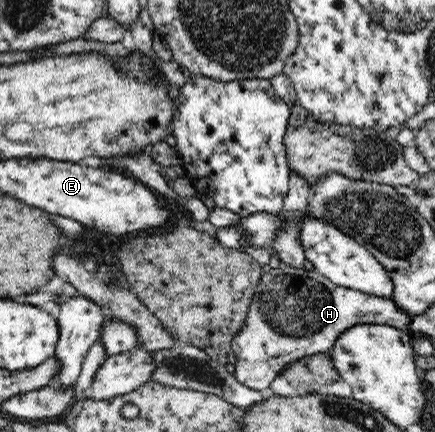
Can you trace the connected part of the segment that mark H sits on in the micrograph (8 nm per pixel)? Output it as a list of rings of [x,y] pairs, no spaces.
[[[281,264],[261,275],[252,293],[246,321],[232,341],[237,357],[236,380],[249,389],[266,391],[290,363],[305,355],[329,351],[348,327],[378,323],[404,330],[414,316],[397,309],[390,299],[336,285],[316,270]]]

